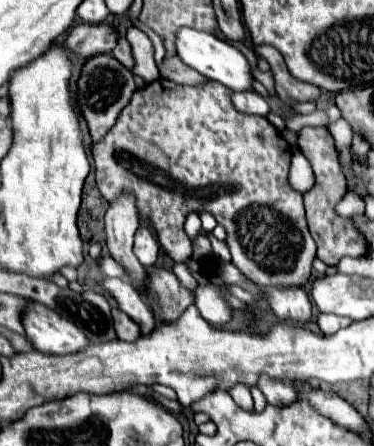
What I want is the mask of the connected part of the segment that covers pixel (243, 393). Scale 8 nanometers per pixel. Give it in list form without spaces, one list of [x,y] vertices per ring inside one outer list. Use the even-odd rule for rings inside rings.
[[[237,383],[237,387],[231,387],[229,391],[235,399],[237,405],[241,405],[243,409],[253,409],[253,399],[251,399],[251,391],[243,385],[243,383]]]

